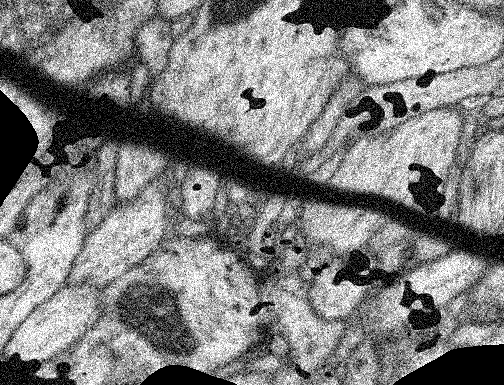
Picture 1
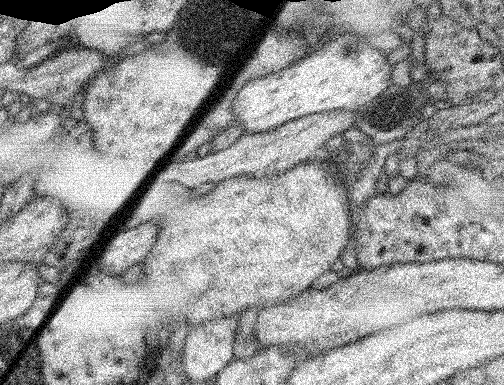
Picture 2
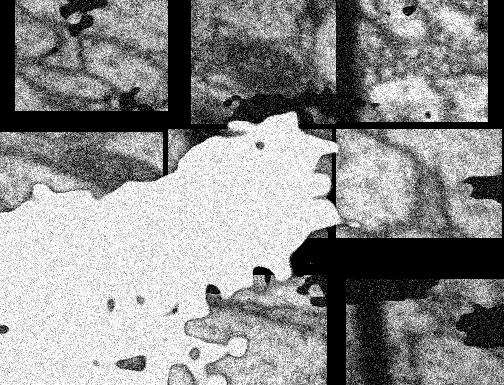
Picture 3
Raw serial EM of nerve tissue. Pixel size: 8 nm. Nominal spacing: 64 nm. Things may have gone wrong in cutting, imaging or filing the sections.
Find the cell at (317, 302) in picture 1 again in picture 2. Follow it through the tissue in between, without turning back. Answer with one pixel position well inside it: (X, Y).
(202, 352)

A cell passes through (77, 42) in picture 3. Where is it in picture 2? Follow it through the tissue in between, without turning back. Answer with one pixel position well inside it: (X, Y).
(242, 342)

